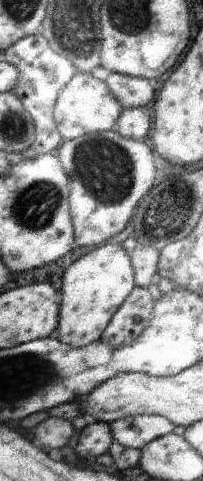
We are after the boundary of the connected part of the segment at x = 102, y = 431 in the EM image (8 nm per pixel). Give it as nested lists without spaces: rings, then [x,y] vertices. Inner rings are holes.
[[[96,421],[94,425],[88,425],[84,431],[80,431],[80,441],[74,451],[86,461],[96,461],[96,457],[110,453],[114,441],[112,425]]]

